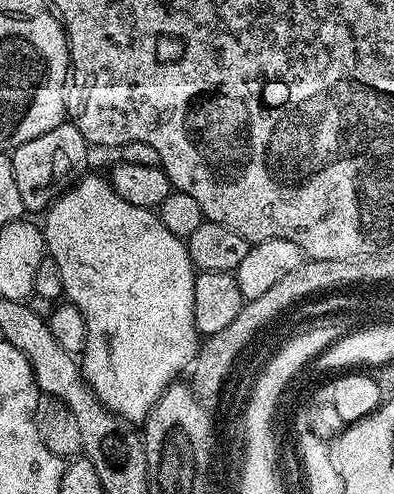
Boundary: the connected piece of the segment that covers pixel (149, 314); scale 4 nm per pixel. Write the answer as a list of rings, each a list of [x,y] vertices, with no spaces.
[[[87,173],[83,175],[73,187],[68,188],[65,193],[58,196],[46,208],[44,218],[46,218],[46,223],[44,222],[46,250],[49,258],[54,259],[56,265],[60,265],[60,277],[62,278],[65,298],[74,303],[76,309],[80,309],[80,313],[84,317],[86,348],[80,356],[82,376],[86,379],[87,385],[94,390],[95,397],[111,413],[120,416],[127,423],[141,424],[156,405],[156,401],[166,392],[166,388],[181,376],[178,374],[182,370],[183,374],[193,364],[194,356],[198,354],[200,346],[200,336],[194,324],[194,277],[196,268],[186,251],[185,242],[176,238],[172,233],[168,233],[168,229],[164,229],[164,225],[151,208],[128,205],[128,201],[124,201],[124,197],[120,197],[120,193],[116,193],[116,189],[110,184],[110,180],[105,174],[93,175],[93,173]]]

